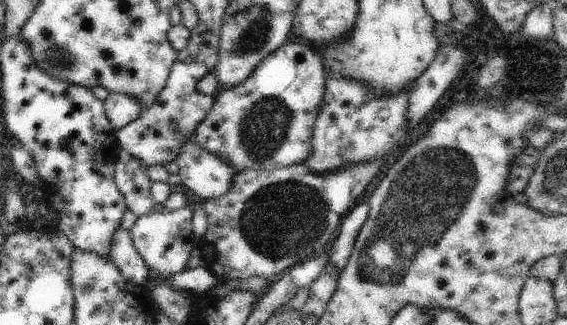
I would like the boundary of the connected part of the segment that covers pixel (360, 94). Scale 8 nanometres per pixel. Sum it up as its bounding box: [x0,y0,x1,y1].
[303,78,416,174]

